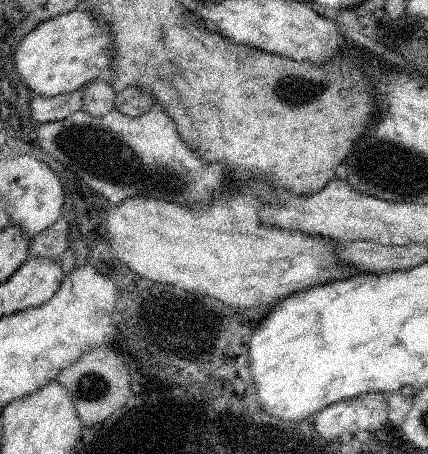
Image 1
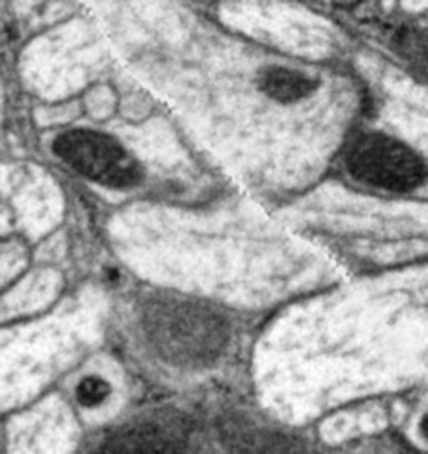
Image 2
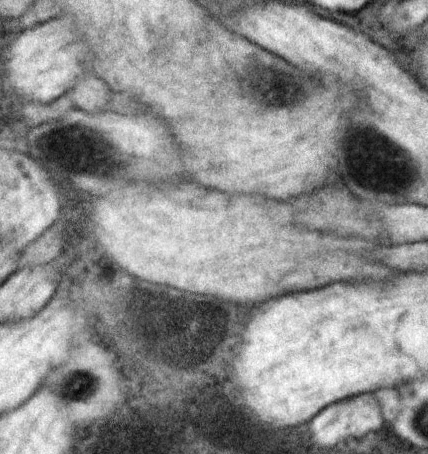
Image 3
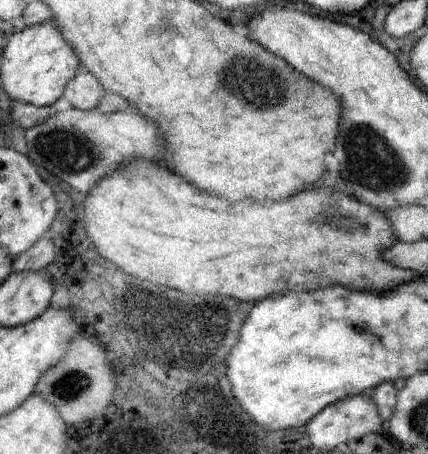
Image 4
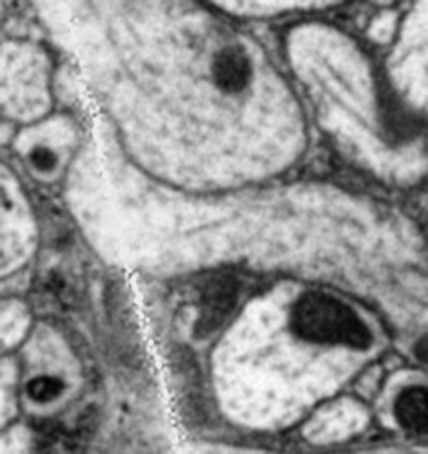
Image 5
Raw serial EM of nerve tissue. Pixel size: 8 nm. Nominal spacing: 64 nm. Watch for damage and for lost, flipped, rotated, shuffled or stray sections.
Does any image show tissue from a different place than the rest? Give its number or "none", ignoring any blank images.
none

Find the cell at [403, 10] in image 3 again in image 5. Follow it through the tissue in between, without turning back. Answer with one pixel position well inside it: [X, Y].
[385, 25]

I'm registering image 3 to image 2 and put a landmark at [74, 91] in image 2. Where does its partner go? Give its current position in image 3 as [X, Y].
[70, 86]

